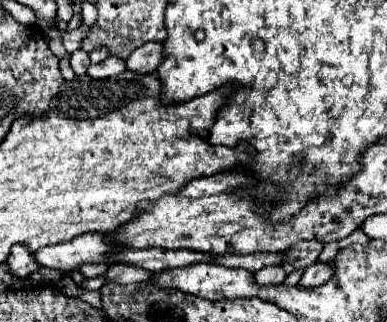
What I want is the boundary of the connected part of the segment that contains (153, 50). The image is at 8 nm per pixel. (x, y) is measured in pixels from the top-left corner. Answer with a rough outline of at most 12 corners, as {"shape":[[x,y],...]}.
{"shape":[[160,41],[144,43],[126,59],[136,73],[152,73],[164,59]]}

